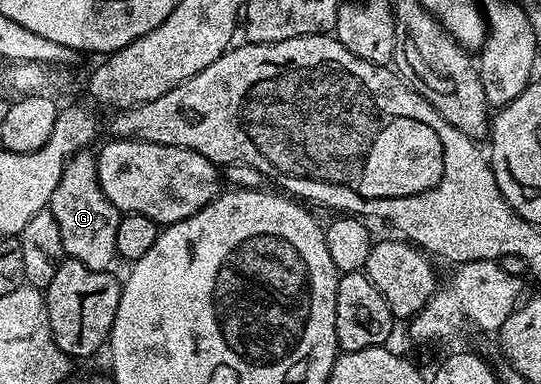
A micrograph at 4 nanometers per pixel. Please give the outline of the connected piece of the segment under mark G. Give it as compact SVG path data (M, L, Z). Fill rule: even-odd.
M83 149L67 158L48 210L56 217L56 225L60 225L62 249L69 258L97 271L107 270L111 266L109 263L115 262L116 225L120 212L108 197L104 197L98 180L98 161L89 150Z

